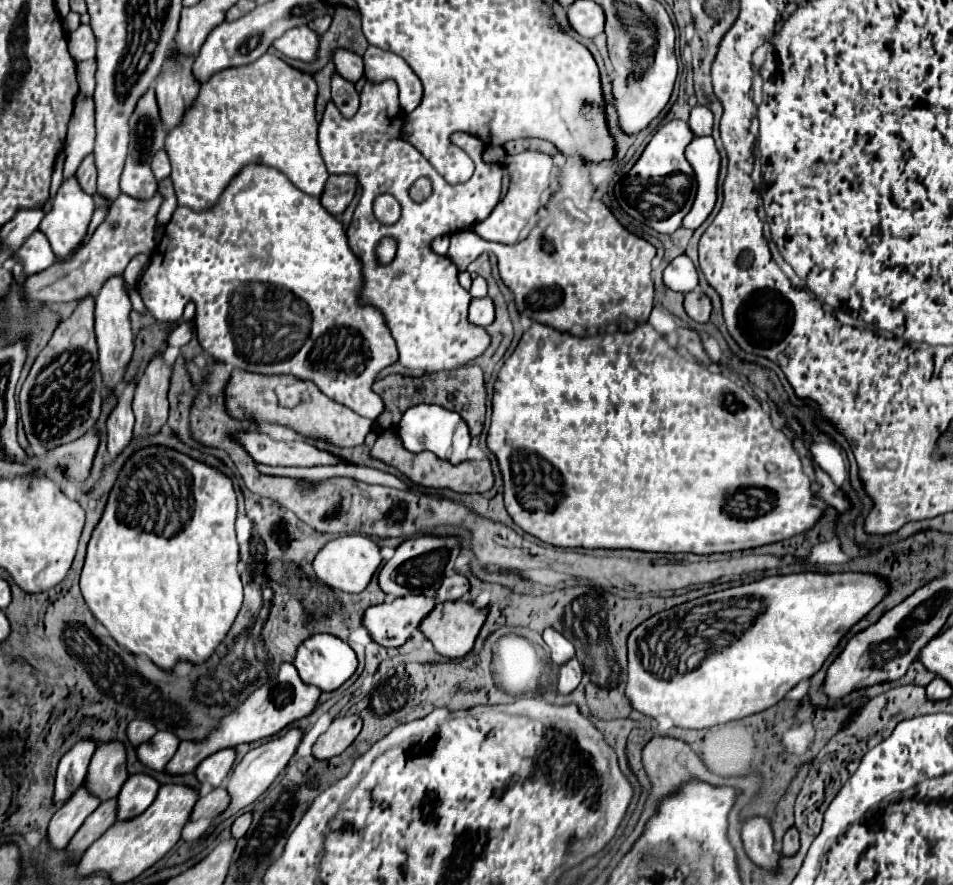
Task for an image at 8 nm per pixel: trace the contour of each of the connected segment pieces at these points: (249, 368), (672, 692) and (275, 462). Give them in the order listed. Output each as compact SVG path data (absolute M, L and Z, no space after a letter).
M253 164L249 168L243 168L239 172L239 176L235 176L231 180L231 186L223 192L221 204L217 204L217 208L211 208L209 212L191 212L189 208L177 208L173 212L173 218L167 224L167 234L163 236L161 244L155 246L153 256L151 256L151 264L145 272L145 278L141 278L137 286L139 286L139 294L143 298L143 304L149 308L149 312L159 322L179 320L185 304L189 300L193 300L195 306L197 306L197 338L199 338L199 344L215 360L231 364L231 366L235 366L239 370L245 370L245 372L293 374L295 378L311 380L311 382L317 384L317 388L321 388L323 394L327 394L335 402L349 406L359 416L365 416L369 420L377 420L377 416L383 414L383 400L381 400L379 394L373 392L371 386L373 386L377 374L383 368L387 368L387 366L391 366L399 360L399 354L397 354L397 344L395 344L395 340L389 332L389 326L385 322L383 312L379 308L373 308L371 304L361 302L363 284L365 284L363 262L353 254L353 250L347 242L343 224L335 216L325 212L325 208L321 208L321 202L317 198L311 198L305 192L301 192L299 188L295 188L281 172L277 172L275 168L263 166L263 164L261 166Z
M799 572L799 574L787 574L787 576L769 576L751 584L727 588L723 592L707 594L695 600L689 600L685 604L673 606L669 610L663 610L649 620L641 622L635 630L631 630L627 638L627 654L629 654L629 668L627 668L627 686L625 686L625 696L631 704L633 710L659 718L667 716L675 722L679 728L711 728L717 724L725 724L731 720L739 720L751 714L757 714L761 710L767 710L769 706L777 704L797 682L811 678L827 660L827 656L833 652L841 636L855 624L859 622L873 606L881 602L885 596L885 584L881 584L881 578L875 578L873 574L855 574L855 572L845 572L845 574L819 574L819 572Z
M239 432L235 434L239 436L243 448L247 448L247 452L261 464L269 464L269 466L337 466L337 464L351 464L347 460L343 460L341 456L335 456L327 450L319 450L307 442L275 442L271 440L269 436L261 434L261 432L251 432L251 434L245 434L245 432Z

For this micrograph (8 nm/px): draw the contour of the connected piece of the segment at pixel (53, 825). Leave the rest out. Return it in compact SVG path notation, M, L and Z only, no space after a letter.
M81 784L73 796L55 812L49 822L49 840L55 848L65 848L85 818L101 804L99 796L91 794L87 784Z

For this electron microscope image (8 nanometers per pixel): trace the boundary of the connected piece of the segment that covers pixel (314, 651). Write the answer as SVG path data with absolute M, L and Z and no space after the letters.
M313 634L299 644L293 666L297 668L297 674L305 684L313 684L321 690L331 692L337 690L347 678L353 676L353 672L357 670L357 656L353 648L341 638L333 634Z

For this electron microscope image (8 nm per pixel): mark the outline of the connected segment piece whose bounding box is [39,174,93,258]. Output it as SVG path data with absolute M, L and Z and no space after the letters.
M73 174L71 178L63 180L61 188L55 194L53 208L43 216L43 220L39 224L41 232L45 232L45 236L49 238L49 244L51 244L57 258L67 256L73 248L77 248L77 244L81 244L81 240L85 236L85 226L89 226L91 214L93 214L93 198L81 188L77 176Z

